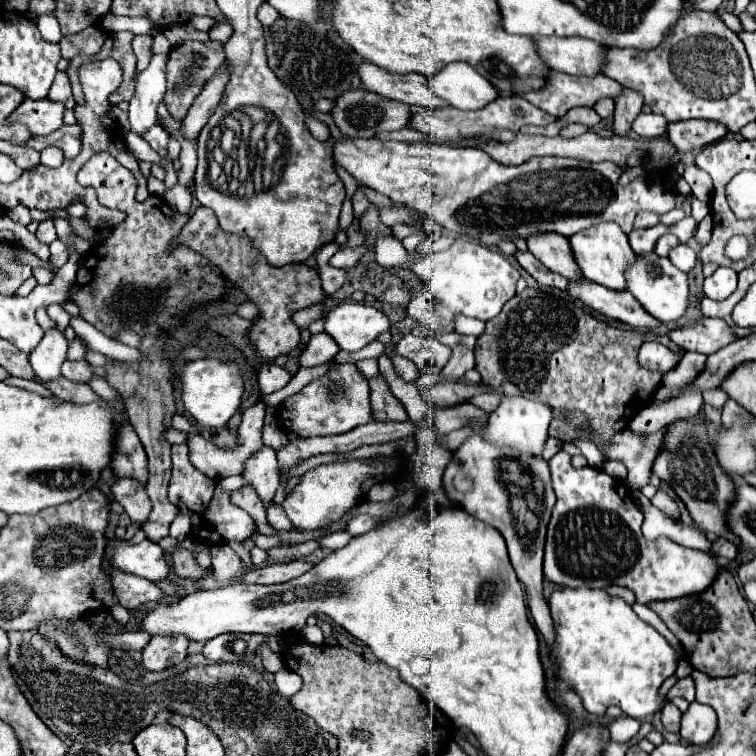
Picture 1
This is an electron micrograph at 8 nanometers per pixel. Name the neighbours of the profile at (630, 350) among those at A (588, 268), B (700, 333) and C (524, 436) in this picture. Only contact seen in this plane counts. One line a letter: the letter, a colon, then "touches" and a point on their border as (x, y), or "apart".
A: apart
B: touches (674, 342)
C: touches (528, 398)

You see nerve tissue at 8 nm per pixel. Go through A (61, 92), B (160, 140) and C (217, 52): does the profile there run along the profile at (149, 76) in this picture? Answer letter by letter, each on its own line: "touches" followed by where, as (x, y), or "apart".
A: apart
B: touches (148, 129)
C: touches (165, 77)

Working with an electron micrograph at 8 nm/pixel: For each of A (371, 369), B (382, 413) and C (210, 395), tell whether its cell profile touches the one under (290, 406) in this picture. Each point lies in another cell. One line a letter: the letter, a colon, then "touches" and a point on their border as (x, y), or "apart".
A: touches (361, 373)
B: touches (369, 400)
C: apart

